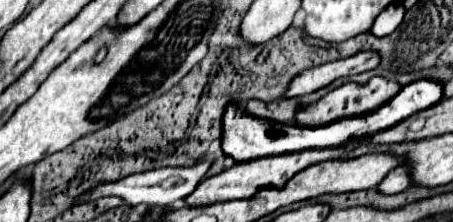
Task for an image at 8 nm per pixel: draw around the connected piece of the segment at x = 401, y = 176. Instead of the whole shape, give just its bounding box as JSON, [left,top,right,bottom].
[377,166,409,194]

